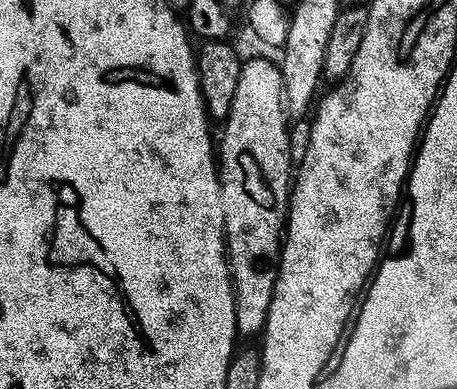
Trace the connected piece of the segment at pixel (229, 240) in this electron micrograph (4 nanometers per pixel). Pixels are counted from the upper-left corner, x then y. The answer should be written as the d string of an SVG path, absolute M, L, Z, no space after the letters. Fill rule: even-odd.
M246 59L229 117L223 122L225 133L219 136L225 251L233 275L237 330L242 337L257 338L264 333L277 281L291 195L288 122L280 67L274 61Z

